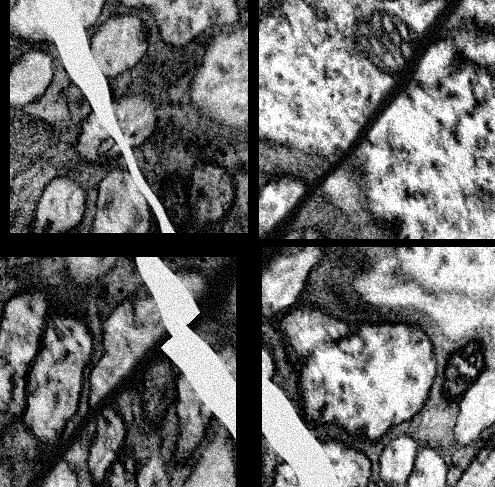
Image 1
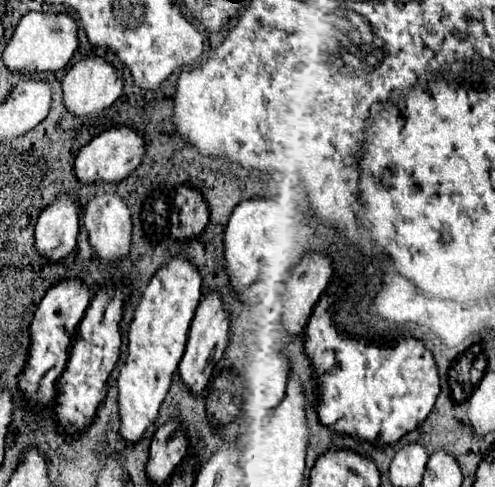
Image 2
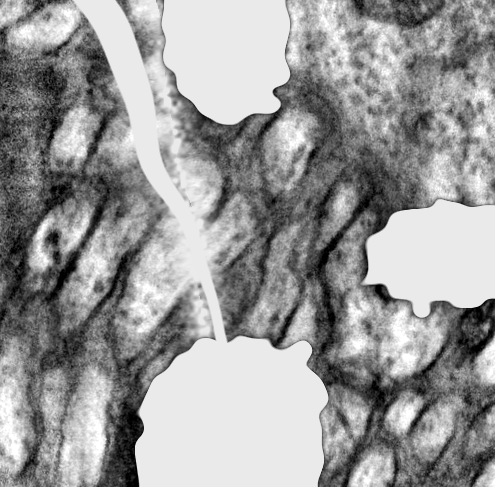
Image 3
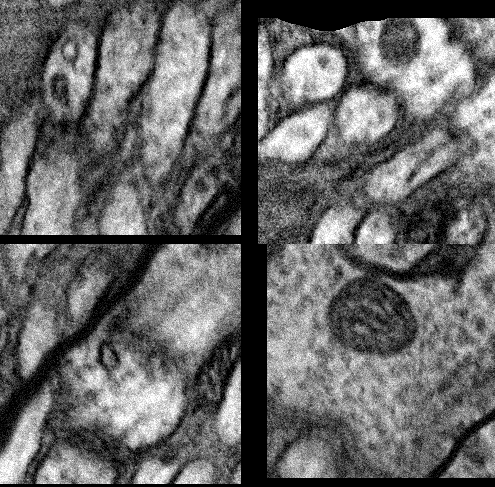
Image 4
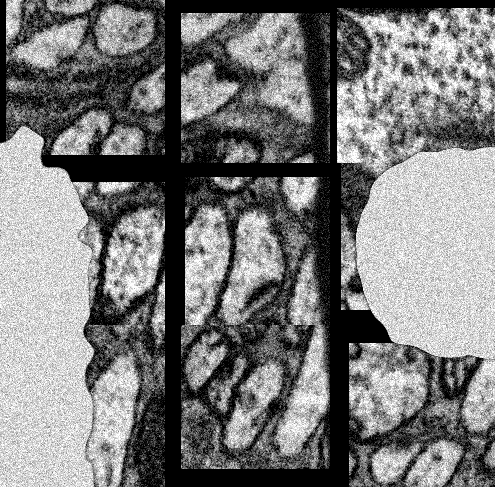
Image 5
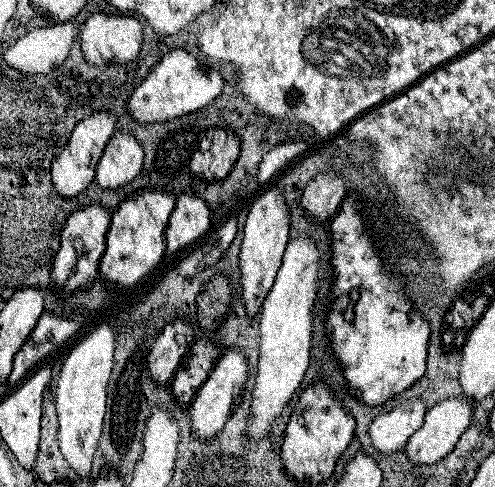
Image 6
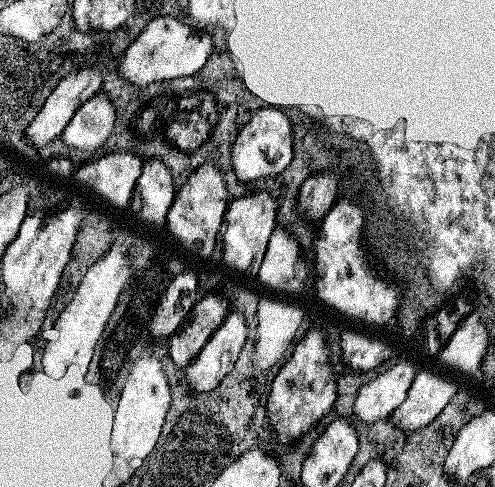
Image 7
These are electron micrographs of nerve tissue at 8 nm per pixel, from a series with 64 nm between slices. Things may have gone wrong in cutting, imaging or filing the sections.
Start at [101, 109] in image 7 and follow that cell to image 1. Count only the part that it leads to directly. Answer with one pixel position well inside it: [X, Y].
[123, 217]

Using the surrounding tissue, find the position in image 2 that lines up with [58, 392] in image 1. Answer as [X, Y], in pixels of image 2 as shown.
[84, 402]

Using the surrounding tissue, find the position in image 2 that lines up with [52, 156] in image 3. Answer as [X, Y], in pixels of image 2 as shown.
[44, 233]

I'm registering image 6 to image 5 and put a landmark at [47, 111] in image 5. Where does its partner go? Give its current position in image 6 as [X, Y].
[40, 130]

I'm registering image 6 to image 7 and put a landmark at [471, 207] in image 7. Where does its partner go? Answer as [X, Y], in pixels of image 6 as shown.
[494, 188]

